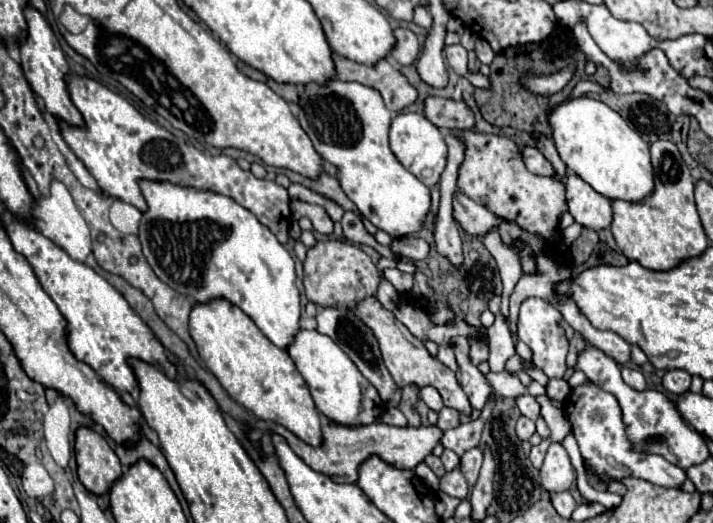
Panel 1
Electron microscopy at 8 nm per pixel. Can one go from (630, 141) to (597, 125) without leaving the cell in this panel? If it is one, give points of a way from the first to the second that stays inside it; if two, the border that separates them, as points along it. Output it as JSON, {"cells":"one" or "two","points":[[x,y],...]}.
{"cells":"one","points":[[612,137]]}

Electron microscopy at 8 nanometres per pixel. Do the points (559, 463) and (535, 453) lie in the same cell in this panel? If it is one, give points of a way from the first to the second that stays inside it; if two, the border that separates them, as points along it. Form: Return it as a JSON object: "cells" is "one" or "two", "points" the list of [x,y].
{"cells":"two","points":[[538,470],[542,467],[546,452],[550,447],[551,441]]}

